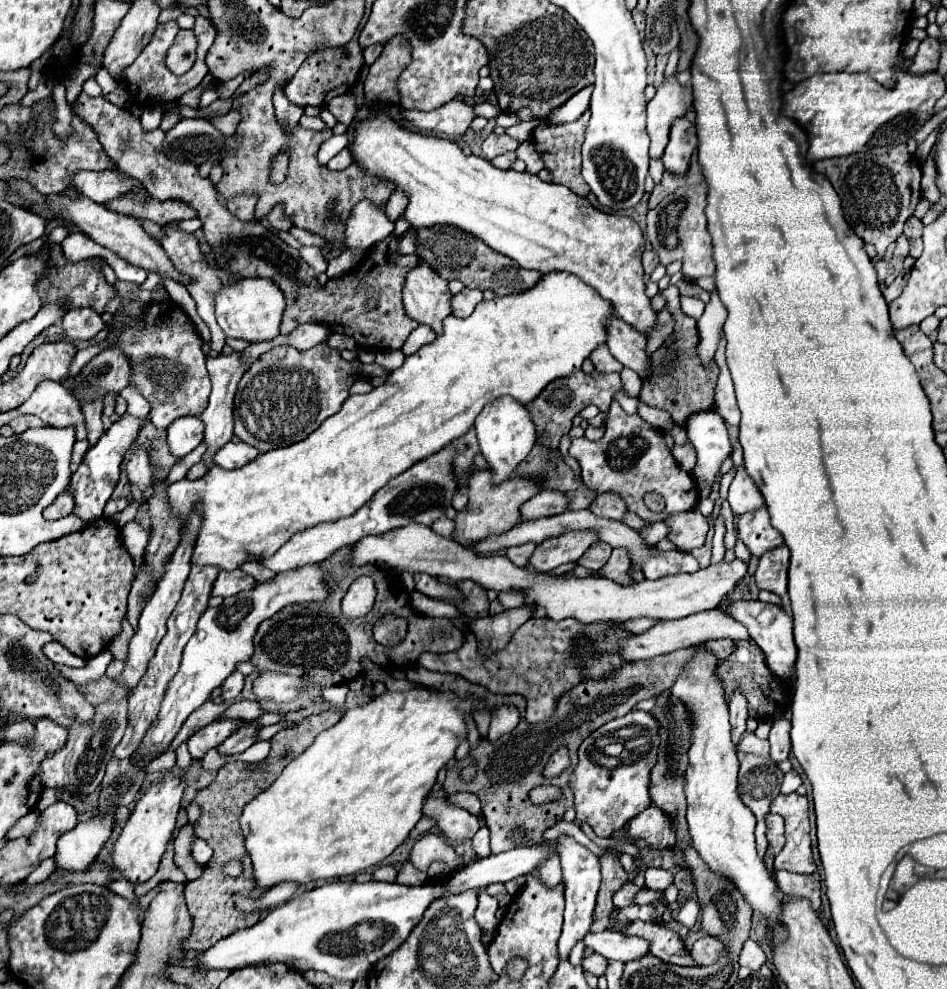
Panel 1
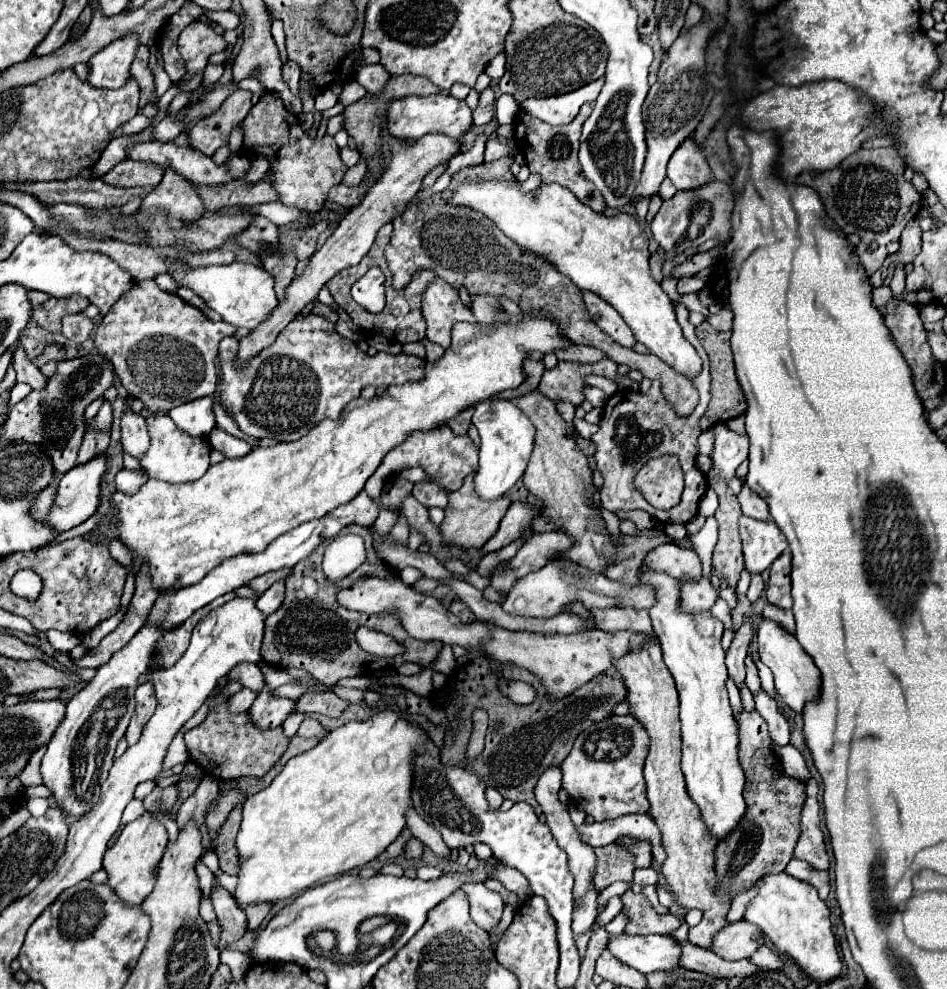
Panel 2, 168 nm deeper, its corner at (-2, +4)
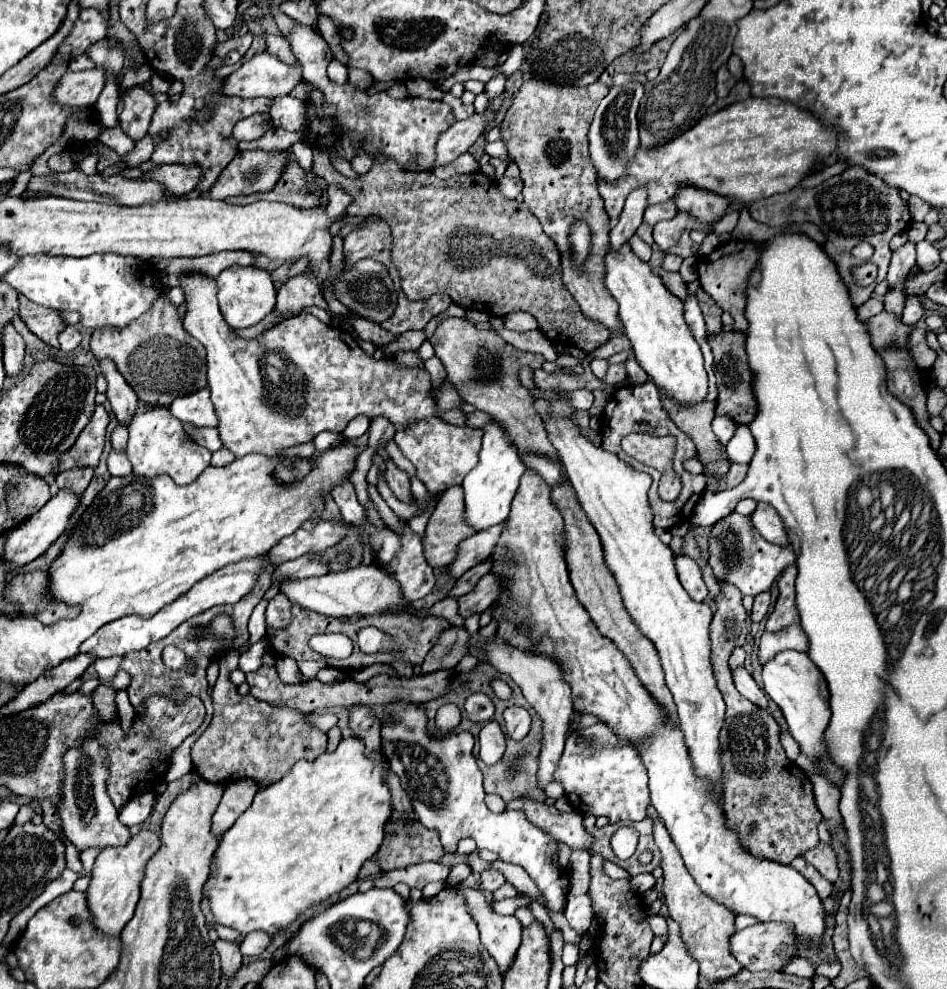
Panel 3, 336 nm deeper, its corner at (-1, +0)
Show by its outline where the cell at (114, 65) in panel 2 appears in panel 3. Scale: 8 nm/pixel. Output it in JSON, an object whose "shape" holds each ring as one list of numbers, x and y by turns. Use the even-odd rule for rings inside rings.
{"shape":[[94,66,82,72,66,72,54,90,54,98,66,106,94,106,104,90,106,68]]}

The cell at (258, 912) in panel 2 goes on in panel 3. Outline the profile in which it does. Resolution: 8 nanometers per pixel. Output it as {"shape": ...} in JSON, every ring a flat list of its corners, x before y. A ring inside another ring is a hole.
{"shape":[[256,930,256,932,250,932,248,936,244,936,240,950,244,956,258,956,268,944,270,944,270,936,266,932]]}

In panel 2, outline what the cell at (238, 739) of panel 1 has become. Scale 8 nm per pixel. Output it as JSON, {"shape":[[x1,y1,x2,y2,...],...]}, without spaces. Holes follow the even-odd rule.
{"shape":[[265,684,257,694,253,706,249,708,249,714,259,728,277,728,285,722,285,718,291,712,295,712,295,706,297,706,297,700,277,698,273,696,273,690]]}

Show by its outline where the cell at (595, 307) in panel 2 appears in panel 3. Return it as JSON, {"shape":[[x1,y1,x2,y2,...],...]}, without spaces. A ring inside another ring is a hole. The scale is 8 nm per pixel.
{"shape":[[526,80,520,92,514,96,512,106,506,110,500,122,502,140,508,146,510,158,518,164,524,180,524,204,540,220,544,232,558,244,562,254,564,284,580,304,584,316,610,328,612,334,622,334,622,322,618,318,618,304,612,300,602,284,604,278,604,254,608,250,608,226,610,218,604,212,604,200,598,194,596,172,588,160,588,126,600,104,608,94,608,86,594,82,586,88,562,88,540,80],[574,220,586,220,592,228,592,256,586,260,586,274,578,276,572,270,568,254,568,228]]}

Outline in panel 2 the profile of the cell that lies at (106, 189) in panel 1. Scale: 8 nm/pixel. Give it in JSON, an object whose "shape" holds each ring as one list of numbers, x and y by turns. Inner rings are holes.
{"shape":[[123,160,113,170,109,170,103,180,115,186,157,186,163,180,163,168,153,162]]}

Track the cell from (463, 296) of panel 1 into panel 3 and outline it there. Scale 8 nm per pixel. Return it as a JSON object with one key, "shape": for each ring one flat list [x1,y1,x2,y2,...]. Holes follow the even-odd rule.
{"shape":[[524,312,506,314,504,320,506,320,506,328,508,328,508,330,522,330,522,332,526,332,526,330,536,330,536,328,538,328,534,316,524,314]]}

